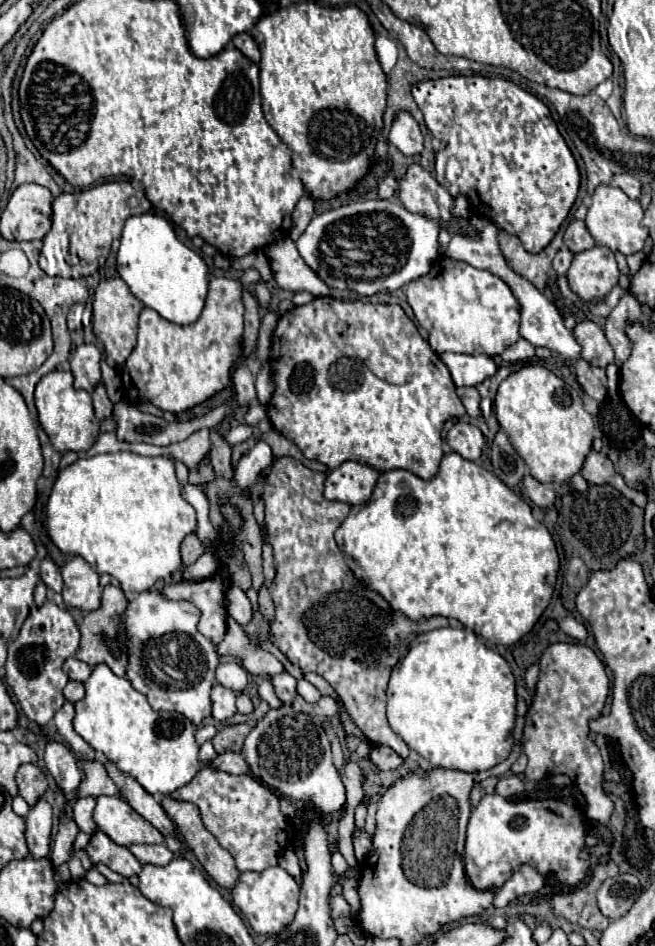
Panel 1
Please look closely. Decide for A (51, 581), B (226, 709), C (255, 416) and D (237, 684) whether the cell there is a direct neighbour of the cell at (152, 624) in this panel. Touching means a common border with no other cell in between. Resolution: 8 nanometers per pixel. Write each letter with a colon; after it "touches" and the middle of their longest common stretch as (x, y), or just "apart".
A: apart
B: touches (210, 699)
C: apart
D: touches (215, 670)

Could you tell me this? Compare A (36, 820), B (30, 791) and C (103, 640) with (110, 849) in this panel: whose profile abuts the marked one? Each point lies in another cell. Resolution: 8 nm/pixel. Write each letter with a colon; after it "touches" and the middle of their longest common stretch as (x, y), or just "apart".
A: apart
B: apart
C: apart

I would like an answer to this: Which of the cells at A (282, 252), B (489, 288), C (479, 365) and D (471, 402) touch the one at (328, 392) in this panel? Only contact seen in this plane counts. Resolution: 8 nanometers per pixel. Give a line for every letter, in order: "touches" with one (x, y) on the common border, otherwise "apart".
A: touches (321, 296)
B: touches (432, 347)
C: touches (448, 370)
D: touches (461, 401)

